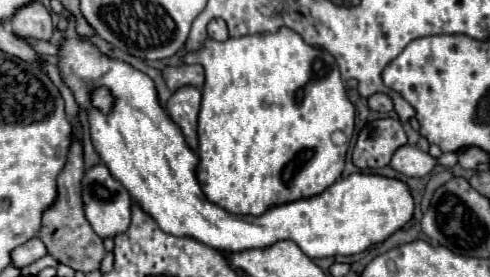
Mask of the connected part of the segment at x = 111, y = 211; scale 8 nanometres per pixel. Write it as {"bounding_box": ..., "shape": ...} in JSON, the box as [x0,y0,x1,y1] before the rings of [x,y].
{"bounding_box":[81,164,131,238],"shape":[[[97,164],[91,170],[87,170],[83,174],[81,188],[83,188],[85,216],[87,216],[89,224],[93,226],[93,230],[101,238],[107,238],[107,236],[113,238],[115,234],[121,234],[121,232],[125,232],[129,228],[129,222],[131,222],[131,196],[121,186],[121,182],[117,182],[111,176],[111,172],[109,172],[109,168],[105,164]]]}

